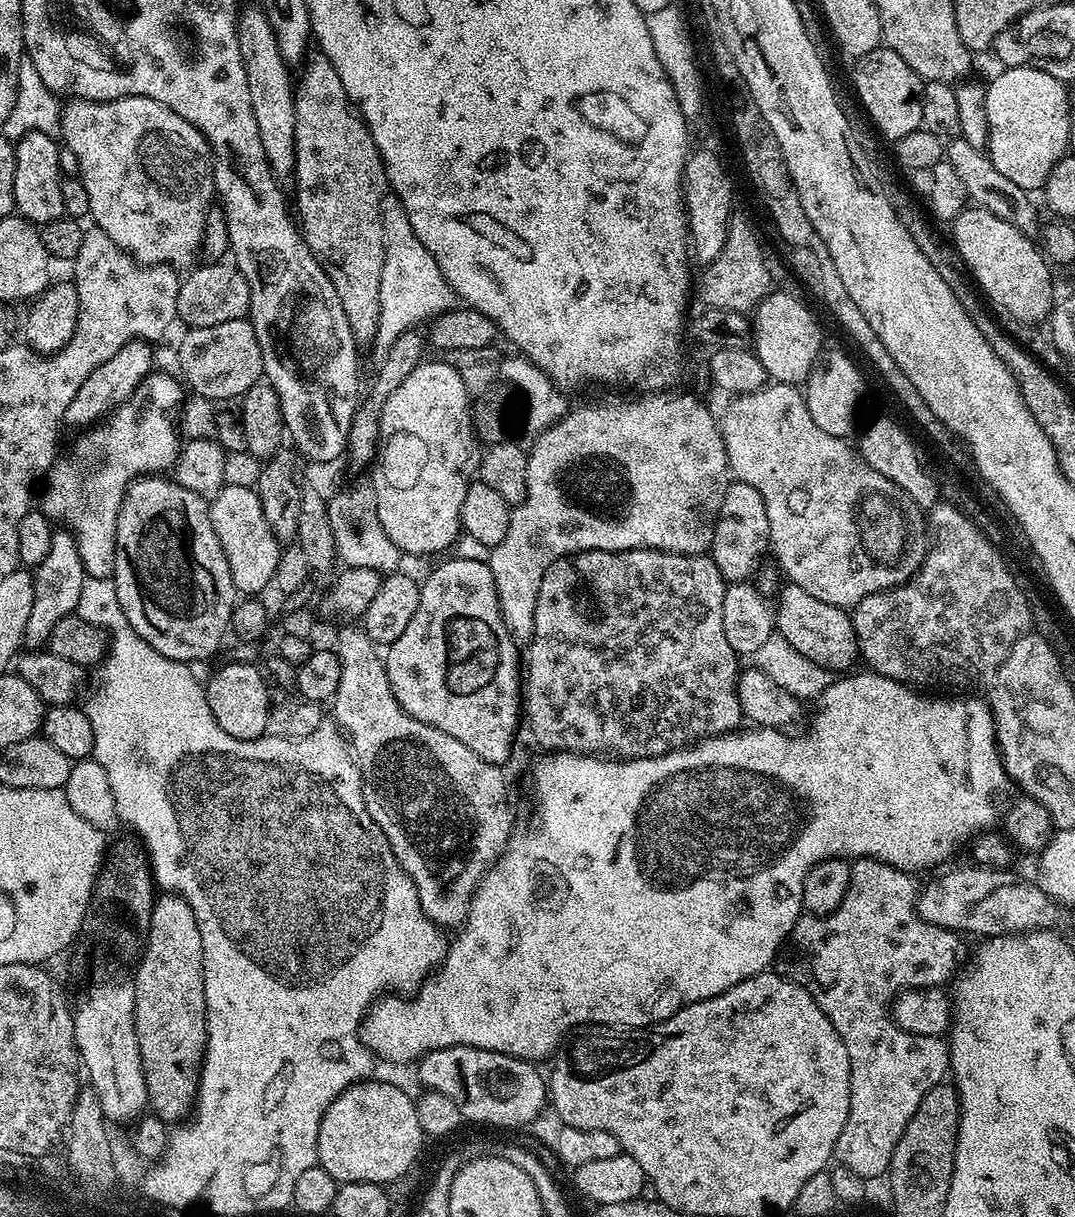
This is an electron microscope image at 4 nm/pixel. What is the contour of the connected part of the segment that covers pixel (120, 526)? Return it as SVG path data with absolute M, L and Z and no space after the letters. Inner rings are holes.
M153 474L132 481L118 510L112 579L116 581L122 614L126 614L126 622L130 622L147 644L171 660L193 662L207 652L218 651L224 635L229 635L232 607L238 603L222 542L218 542L218 534L214 534L208 517L208 505L209 501L194 494L194 490L186 490L186 486L176 483L175 479Z

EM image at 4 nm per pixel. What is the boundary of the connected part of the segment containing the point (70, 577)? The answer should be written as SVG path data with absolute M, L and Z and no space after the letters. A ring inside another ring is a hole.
M53 531L52 541L46 550L46 558L42 558L42 562L35 565L32 572L34 606L30 610L29 620L26 621L26 634L24 635L24 644L29 649L36 650L47 645L54 626L58 626L62 618L75 613L78 598L82 598L82 586L85 579L82 554L78 554L78 546L71 532Z

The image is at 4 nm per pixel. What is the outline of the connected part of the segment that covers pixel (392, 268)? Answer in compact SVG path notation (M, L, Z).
M395 194L385 196L380 204L380 221L384 235L384 261L382 262L382 294L380 295L380 317L378 318L378 334L374 348L380 354L397 341L404 332L411 332L425 320L450 312L457 307L456 291L446 282L442 270L438 270L438 262L418 242L418 234L414 234L414 226L410 226L410 218Z

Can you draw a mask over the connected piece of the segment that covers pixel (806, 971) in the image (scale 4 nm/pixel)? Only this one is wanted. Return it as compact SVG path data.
M861 858L855 861L852 864L852 877L850 878L850 886L846 890L846 898L842 898L838 910L834 910L829 916L801 915L796 925L792 927L792 933L788 936L786 947L778 957L779 975L786 980L793 980L796 984L801 984L811 994L814 1002L818 1002L821 1010L828 1015L834 1030L838 1030L838 1034L846 1046L846 1054L850 1058L850 1114L846 1118L846 1126L842 1126L842 1134L838 1134L834 1156L839 1163L850 1166L850 1170L855 1170L857 1174L862 1174L865 1178L873 1178L872 1176L883 1177L887 1173L894 1154L894 1146L898 1146L898 1138L902 1138L902 1130L906 1130L910 1118L914 1118L914 1110L918 1110L918 1102L922 1102L924 1095L934 1085L945 1083L950 1072L947 1043L939 1036L919 1036L902 1030L892 1020L890 1011L892 1001L895 1000L898 992L903 992L906 988L938 988L947 985L947 980L949 979L949 983L957 975L958 968L956 969L956 964L961 963L960 965L963 965L966 960L964 944L960 941L963 940L961 933L951 932L949 928L934 926L918 914L916 898L920 894L921 885L916 884L916 880L917 877L913 873L903 872L902 869L890 866L881 860Z

